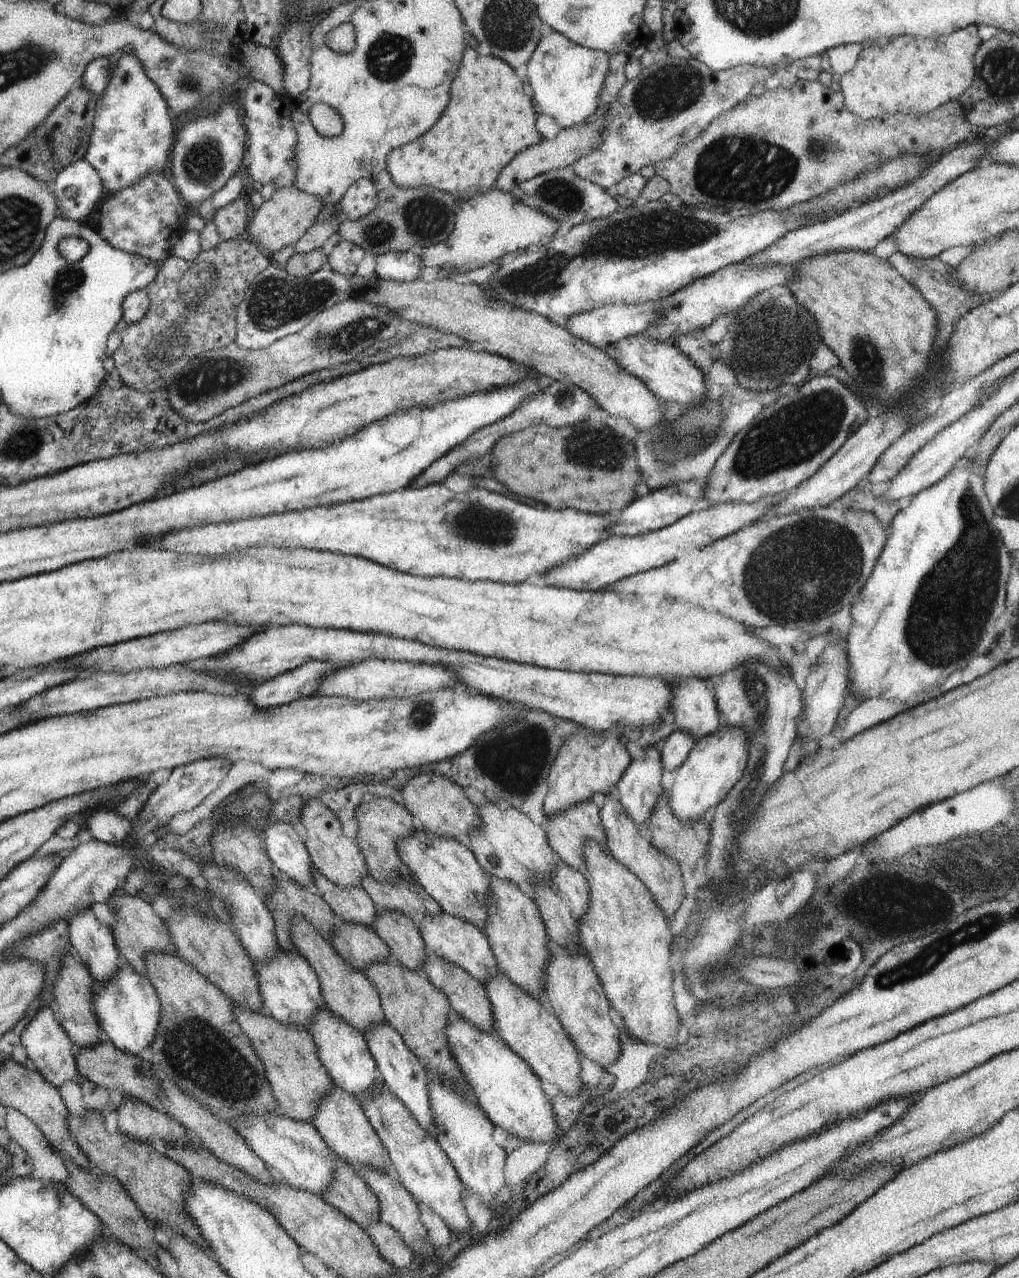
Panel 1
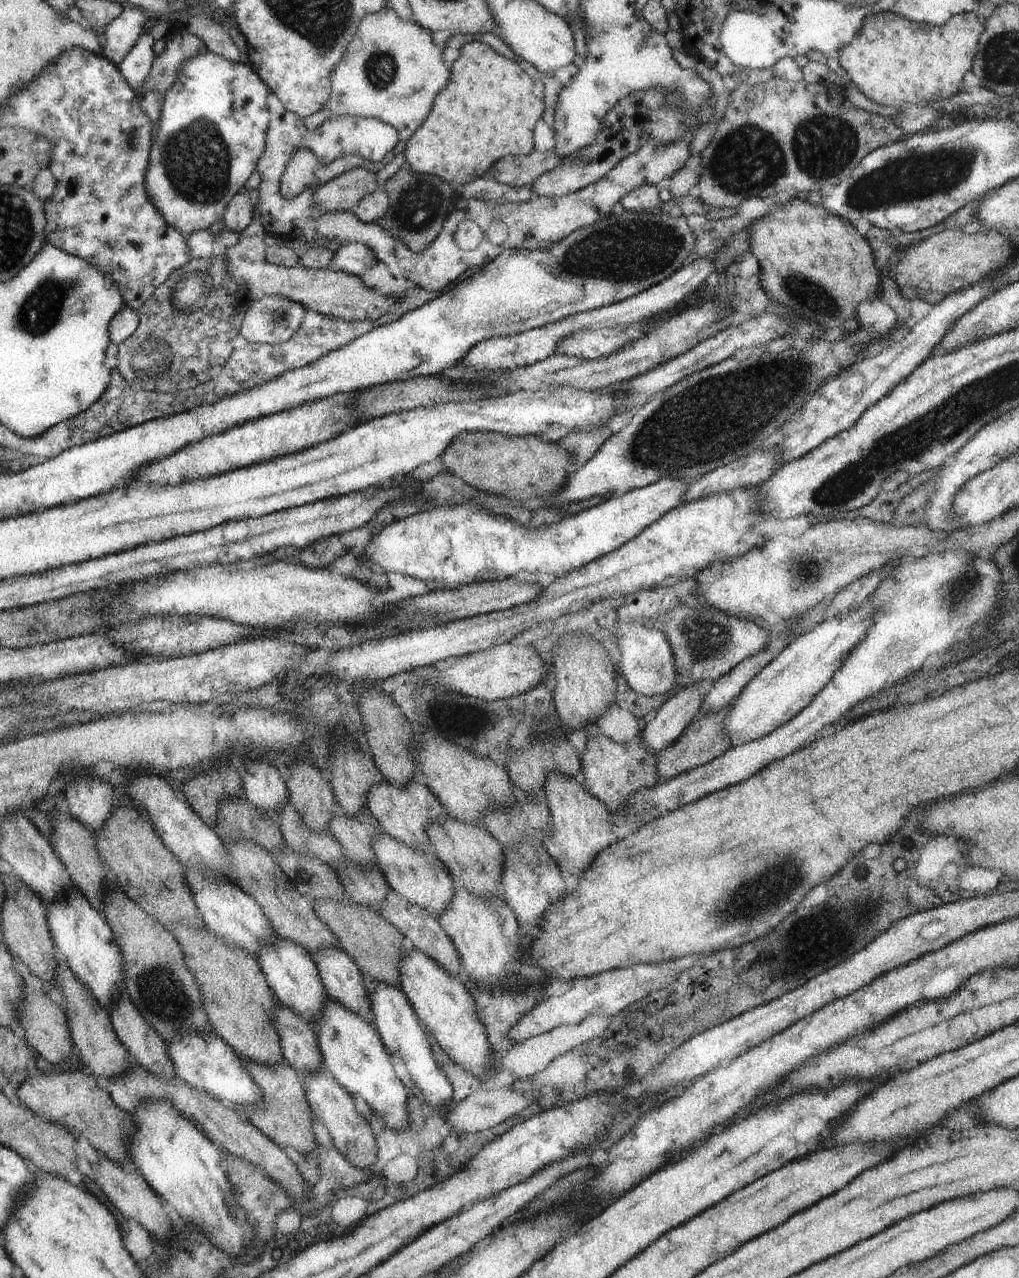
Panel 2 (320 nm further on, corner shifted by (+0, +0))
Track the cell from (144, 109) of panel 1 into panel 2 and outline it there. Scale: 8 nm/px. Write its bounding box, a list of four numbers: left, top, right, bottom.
[117,33,155,94]

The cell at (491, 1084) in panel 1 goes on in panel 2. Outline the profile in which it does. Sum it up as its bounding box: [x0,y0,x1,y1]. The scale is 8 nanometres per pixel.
[399,948,500,1081]

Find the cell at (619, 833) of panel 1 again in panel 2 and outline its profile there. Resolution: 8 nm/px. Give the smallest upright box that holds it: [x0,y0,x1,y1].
[582,723,659,812]

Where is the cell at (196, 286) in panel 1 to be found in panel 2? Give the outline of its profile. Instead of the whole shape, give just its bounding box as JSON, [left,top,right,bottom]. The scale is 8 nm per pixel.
[116,255,248,393]

